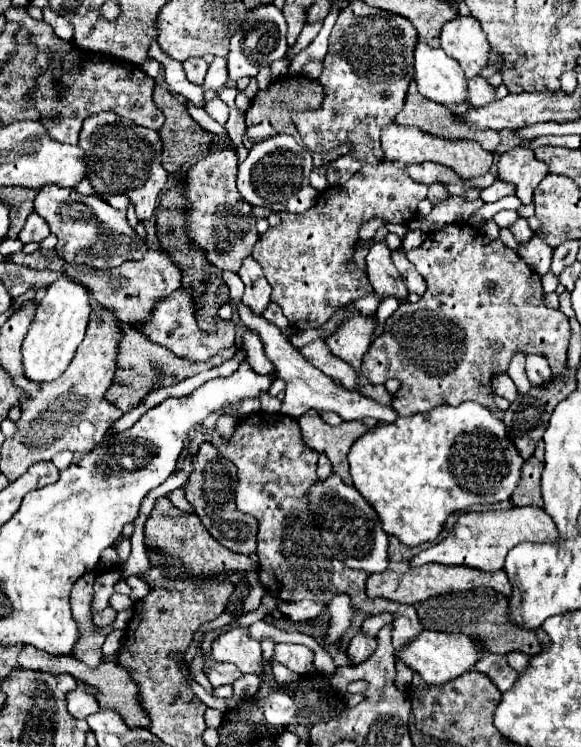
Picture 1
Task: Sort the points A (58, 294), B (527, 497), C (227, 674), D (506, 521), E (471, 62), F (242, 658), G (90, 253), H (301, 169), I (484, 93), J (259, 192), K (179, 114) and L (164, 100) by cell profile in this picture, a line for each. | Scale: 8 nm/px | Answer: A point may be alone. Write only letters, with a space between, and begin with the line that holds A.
A
B
C
D
E
F
G
H J
I
K L

